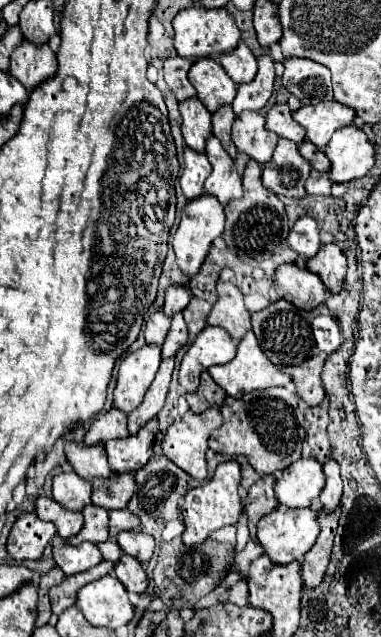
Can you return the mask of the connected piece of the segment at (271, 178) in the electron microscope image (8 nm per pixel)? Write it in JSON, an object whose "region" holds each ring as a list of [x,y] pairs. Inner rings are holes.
{"region":[[[279,138],[273,158],[269,164],[263,164],[263,184],[279,196],[303,198],[307,194],[305,180],[309,178],[309,172],[311,166],[301,158],[297,144]]]}

